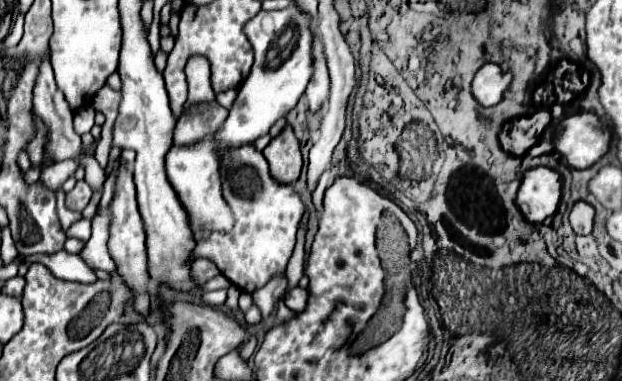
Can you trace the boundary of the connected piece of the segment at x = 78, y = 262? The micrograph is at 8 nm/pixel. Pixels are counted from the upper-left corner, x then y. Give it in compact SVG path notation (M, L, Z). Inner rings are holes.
M66 250L46 254L46 256L24 256L24 262L28 262L28 264L40 262L46 268L50 268L50 272L56 278L62 278L62 280L74 280L74 282L94 282L96 280L96 276L82 262L82 258L78 254L70 254Z

